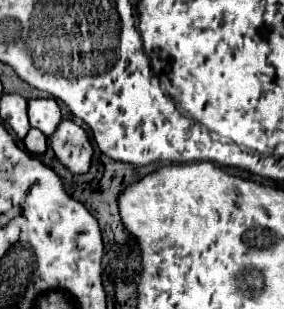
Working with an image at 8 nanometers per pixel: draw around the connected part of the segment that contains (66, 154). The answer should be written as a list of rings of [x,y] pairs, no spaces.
[[[62,120],[52,136],[48,136],[48,144],[54,150],[56,158],[76,174],[88,172],[92,146],[88,142],[88,134],[76,126],[72,120]]]

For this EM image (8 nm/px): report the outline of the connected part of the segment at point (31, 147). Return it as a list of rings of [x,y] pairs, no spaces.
[[[30,128],[26,138],[24,138],[24,144],[26,144],[28,152],[44,154],[44,150],[46,150],[46,136],[38,128]]]

